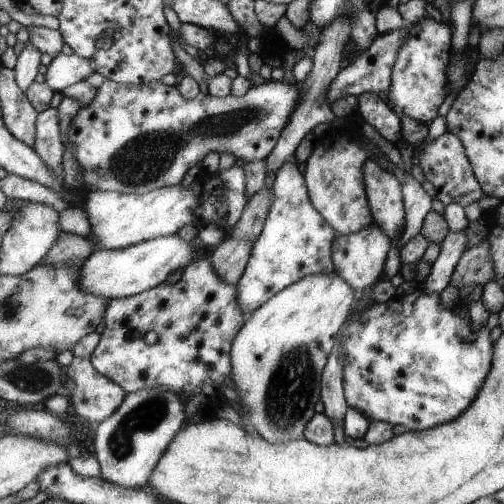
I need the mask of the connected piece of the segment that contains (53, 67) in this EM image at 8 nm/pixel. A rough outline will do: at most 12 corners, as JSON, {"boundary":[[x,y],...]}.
{"boundary":[[61,53],[48,66],[45,84],[56,94],[96,70],[92,61]]}

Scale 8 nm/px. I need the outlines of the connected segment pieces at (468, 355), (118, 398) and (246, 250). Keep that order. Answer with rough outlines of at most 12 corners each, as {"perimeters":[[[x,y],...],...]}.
{"perimeters":[[[420,284],[338,335],[348,406],[456,420],[495,349]],[[92,332],[72,348],[64,368],[74,381],[65,392],[71,411],[99,424],[127,398],[99,373],[91,357],[101,335]],[[228,236],[210,256],[218,276],[237,284],[252,240]]]}

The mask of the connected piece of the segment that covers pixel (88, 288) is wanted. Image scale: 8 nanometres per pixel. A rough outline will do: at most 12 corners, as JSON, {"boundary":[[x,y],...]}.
{"boundary":[[177,234],[98,249],[84,292],[136,295],[184,270],[195,249]]}

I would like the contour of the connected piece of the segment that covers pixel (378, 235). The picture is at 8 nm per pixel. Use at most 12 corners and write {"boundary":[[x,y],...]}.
{"boundary":[[375,223],[338,234],[335,274],[359,291],[384,277],[390,236]]}

